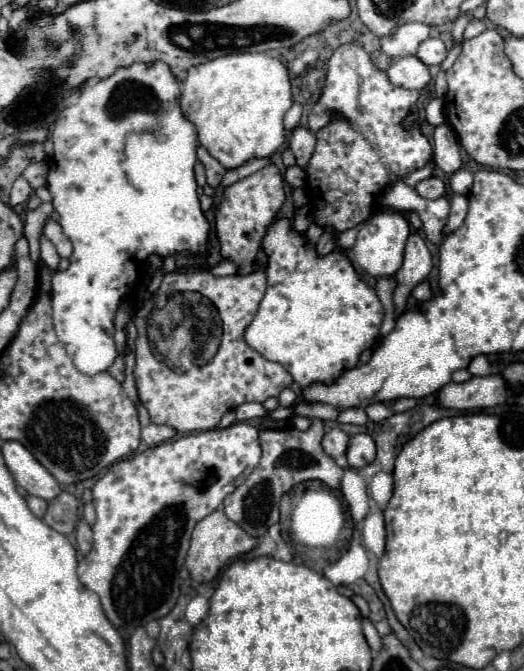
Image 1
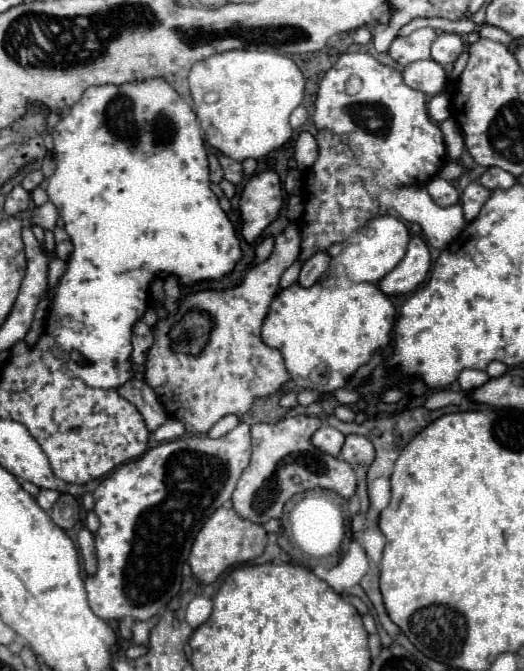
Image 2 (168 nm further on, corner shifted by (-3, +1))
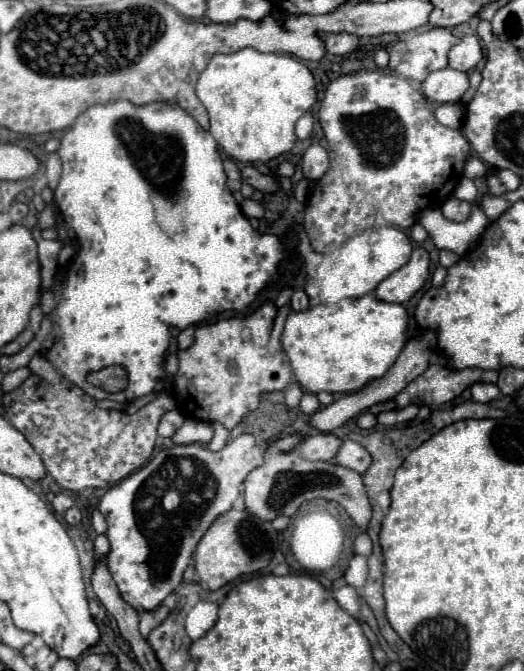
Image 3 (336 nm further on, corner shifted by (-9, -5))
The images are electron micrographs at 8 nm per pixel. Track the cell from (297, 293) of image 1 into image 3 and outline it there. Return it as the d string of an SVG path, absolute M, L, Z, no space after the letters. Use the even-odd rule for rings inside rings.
M372 293L358 299L342 299L338 305L326 307L316 305L306 311L292 311L286 319L286 327L282 333L282 349L286 351L292 371L300 387L308 393L352 393L362 389L366 383L382 377L396 357L400 355L408 333L408 311L398 303L378 301Z

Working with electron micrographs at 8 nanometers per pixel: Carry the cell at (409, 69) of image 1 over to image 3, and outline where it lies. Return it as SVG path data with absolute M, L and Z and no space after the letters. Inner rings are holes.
M444 67L440 71L430 73L420 87L422 93L434 103L454 103L462 99L462 95L470 87L470 81L468 73Z

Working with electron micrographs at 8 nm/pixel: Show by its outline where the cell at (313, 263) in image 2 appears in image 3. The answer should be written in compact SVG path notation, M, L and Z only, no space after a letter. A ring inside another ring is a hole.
M296 289L292 293L292 299L290 299L290 307L292 311L306 311L310 307L310 301L308 301L308 295L302 291L302 289Z

